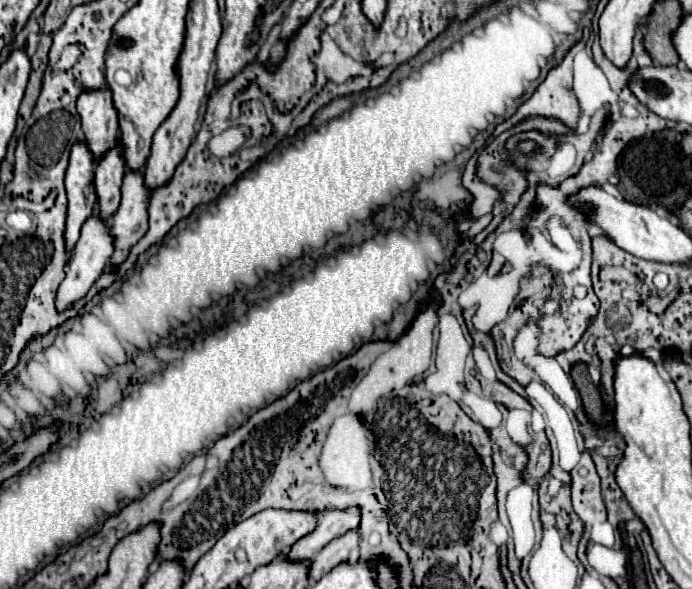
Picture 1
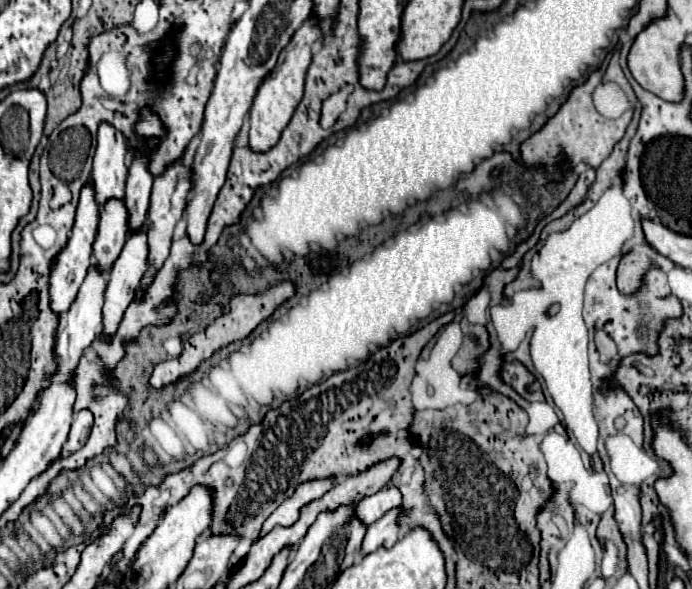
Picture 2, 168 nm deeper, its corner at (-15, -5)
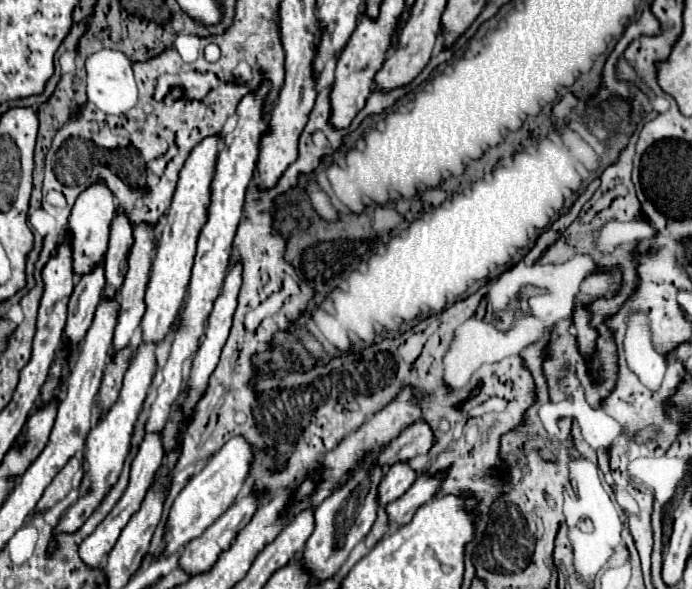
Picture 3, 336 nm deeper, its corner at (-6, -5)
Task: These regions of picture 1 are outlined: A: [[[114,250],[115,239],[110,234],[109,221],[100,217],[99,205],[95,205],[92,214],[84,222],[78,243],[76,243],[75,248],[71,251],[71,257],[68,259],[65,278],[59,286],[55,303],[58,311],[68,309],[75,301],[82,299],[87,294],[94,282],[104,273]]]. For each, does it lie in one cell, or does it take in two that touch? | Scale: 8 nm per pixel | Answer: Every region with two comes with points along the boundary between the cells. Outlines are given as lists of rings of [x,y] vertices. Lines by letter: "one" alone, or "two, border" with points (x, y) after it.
A: one

